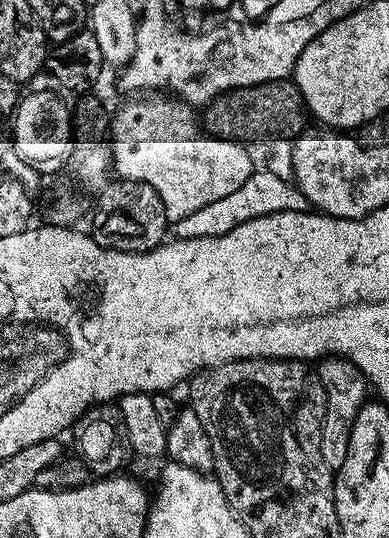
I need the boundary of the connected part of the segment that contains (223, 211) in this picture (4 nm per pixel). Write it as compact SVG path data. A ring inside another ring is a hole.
M258 169L239 188L224 199L216 200L200 211L186 216L184 220L175 222L175 233L181 240L198 237L222 236L228 230L234 230L240 223L260 218L266 214L278 214L281 210L300 210L305 212L309 208L307 200L304 199L296 185L289 180L280 178L267 169Z

